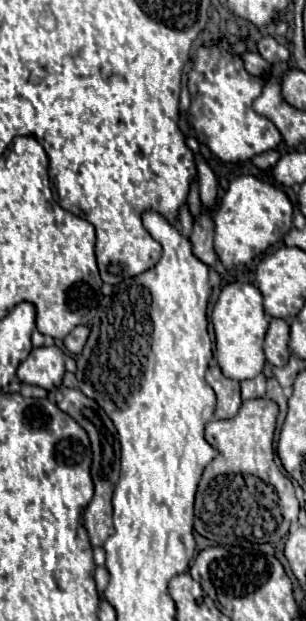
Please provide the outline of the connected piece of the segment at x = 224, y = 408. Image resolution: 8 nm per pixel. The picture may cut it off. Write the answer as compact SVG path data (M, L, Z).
M212 364L208 368L206 382L212 386L212 390L218 396L214 418L216 420L226 420L226 418L236 416L238 414L238 408L242 404L242 398L240 398L240 382L222 376L222 372L220 372L220 368L216 364Z

